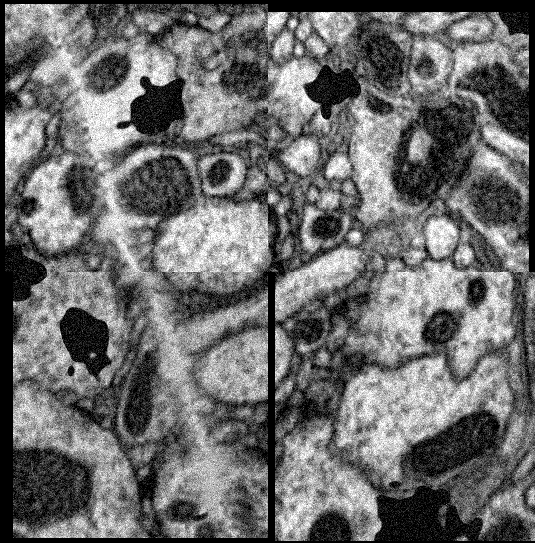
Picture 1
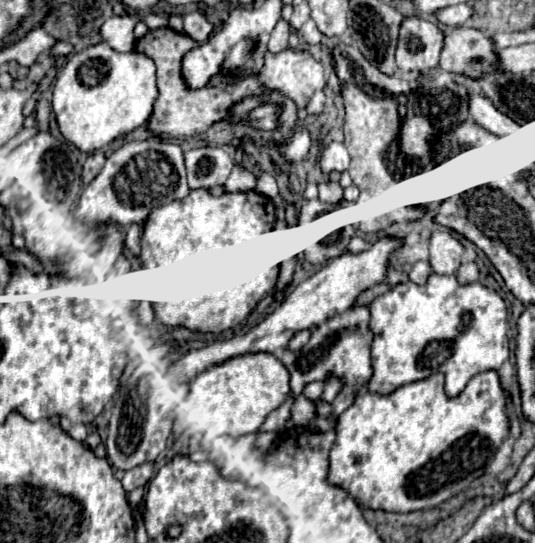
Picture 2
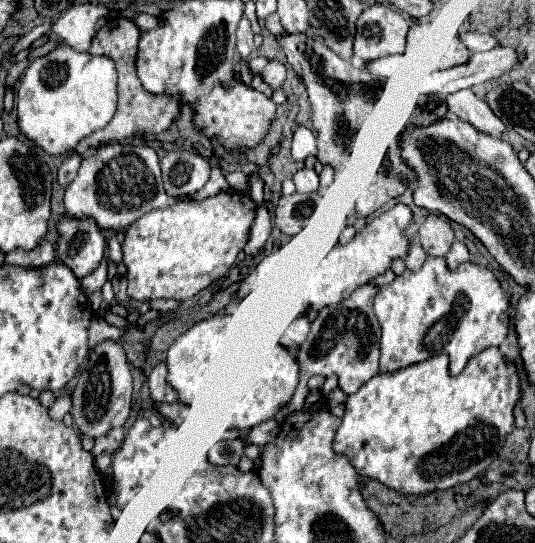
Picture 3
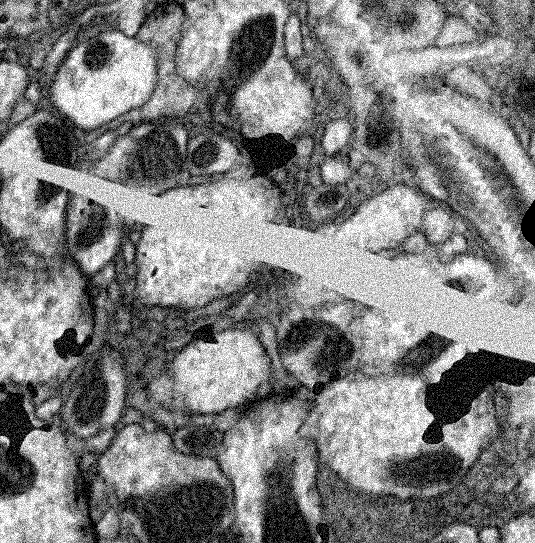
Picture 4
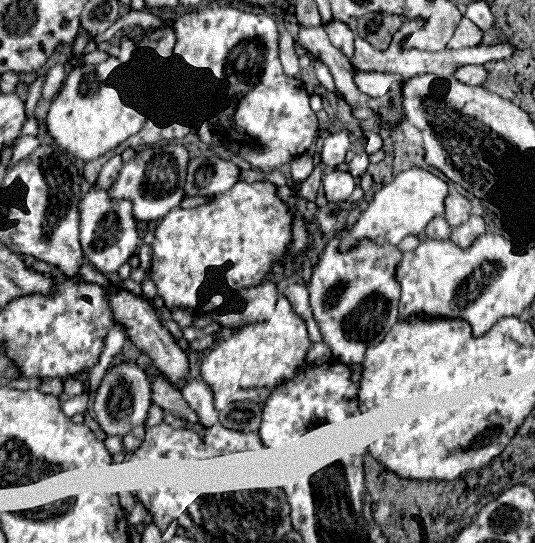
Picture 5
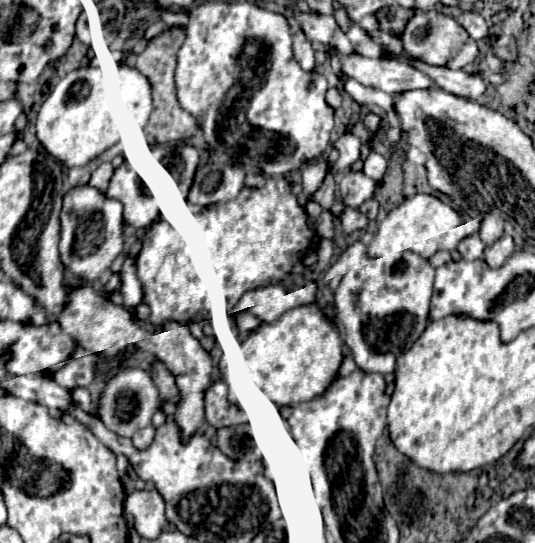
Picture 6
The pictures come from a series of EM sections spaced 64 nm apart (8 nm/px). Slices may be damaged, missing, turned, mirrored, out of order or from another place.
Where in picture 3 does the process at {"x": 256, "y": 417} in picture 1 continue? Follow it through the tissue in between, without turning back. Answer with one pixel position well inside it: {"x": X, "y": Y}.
{"x": 179, "y": 413}

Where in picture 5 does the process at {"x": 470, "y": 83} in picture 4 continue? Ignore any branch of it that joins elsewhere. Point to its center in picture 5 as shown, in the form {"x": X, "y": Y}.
{"x": 473, "y": 76}

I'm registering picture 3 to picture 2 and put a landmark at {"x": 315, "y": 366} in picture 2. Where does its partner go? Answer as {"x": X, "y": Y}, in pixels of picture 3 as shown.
{"x": 320, "y": 357}

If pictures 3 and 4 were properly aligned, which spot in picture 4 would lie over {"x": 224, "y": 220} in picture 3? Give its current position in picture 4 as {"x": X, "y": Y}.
{"x": 245, "y": 203}

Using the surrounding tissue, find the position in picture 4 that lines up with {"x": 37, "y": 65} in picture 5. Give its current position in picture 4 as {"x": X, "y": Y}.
{"x": 42, "y": 34}

